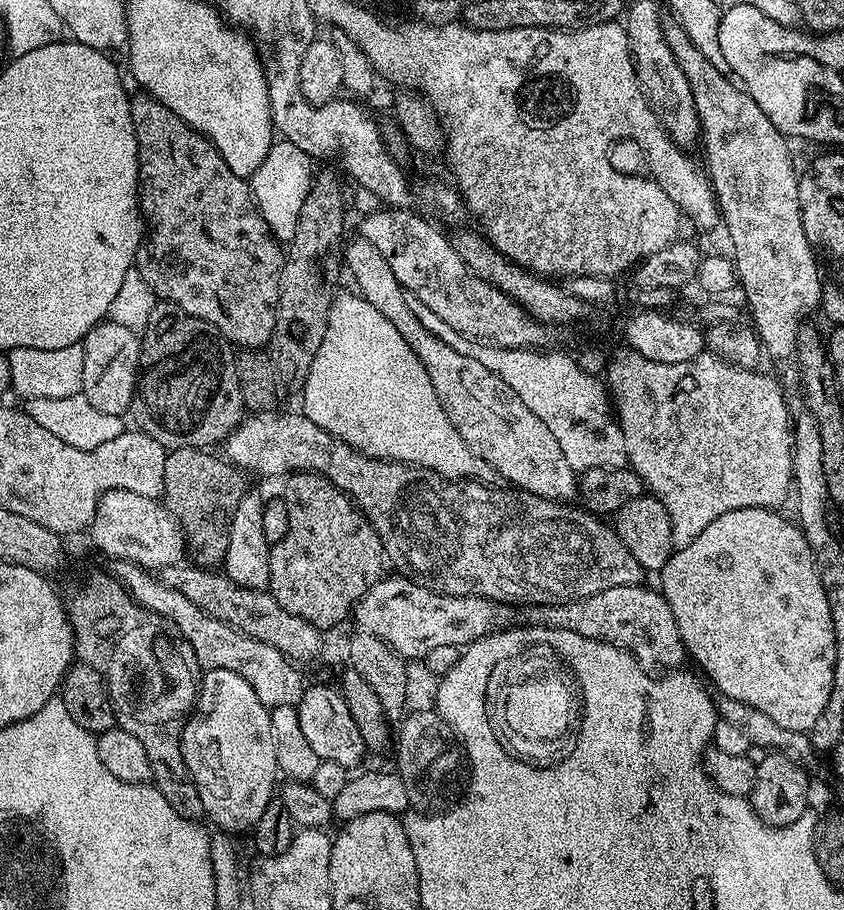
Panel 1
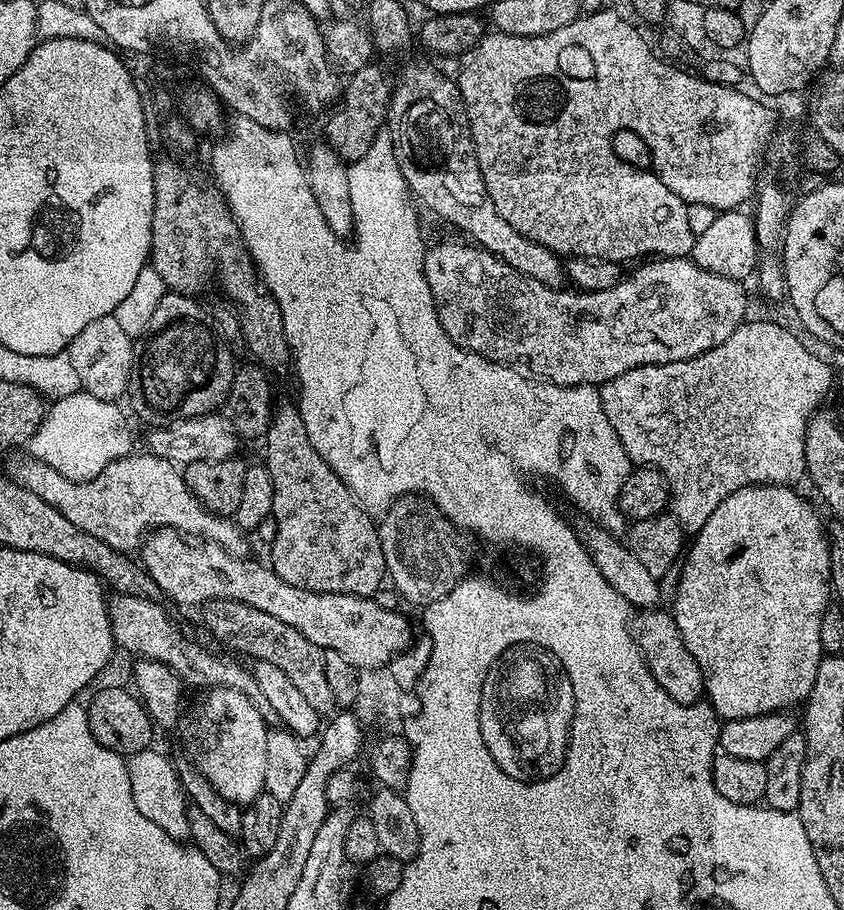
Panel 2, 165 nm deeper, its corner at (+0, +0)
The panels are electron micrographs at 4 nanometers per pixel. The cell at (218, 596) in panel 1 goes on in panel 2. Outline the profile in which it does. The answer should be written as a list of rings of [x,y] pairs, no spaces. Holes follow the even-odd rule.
[[[210,600],[203,605],[204,624],[208,632],[216,640],[221,640],[233,653],[241,652],[244,656],[252,656],[253,661],[271,662],[278,666],[294,687],[301,692],[302,698],[314,706],[321,718],[328,718],[337,711],[338,705],[330,685],[326,682],[326,666],[324,665],[324,649],[286,622],[278,622],[278,618],[270,614],[262,614],[262,610],[254,610],[254,606],[243,604],[237,600]]]

